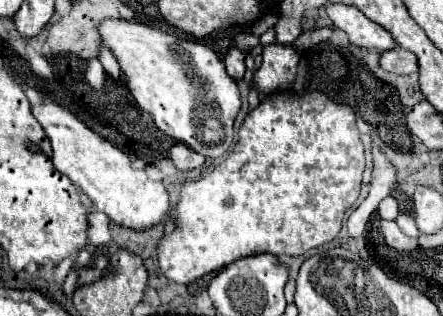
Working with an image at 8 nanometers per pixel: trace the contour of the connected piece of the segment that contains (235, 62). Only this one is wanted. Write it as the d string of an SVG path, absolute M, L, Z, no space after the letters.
M231 48L225 56L225 66L231 78L241 80L245 74L245 52L241 52L239 48Z

